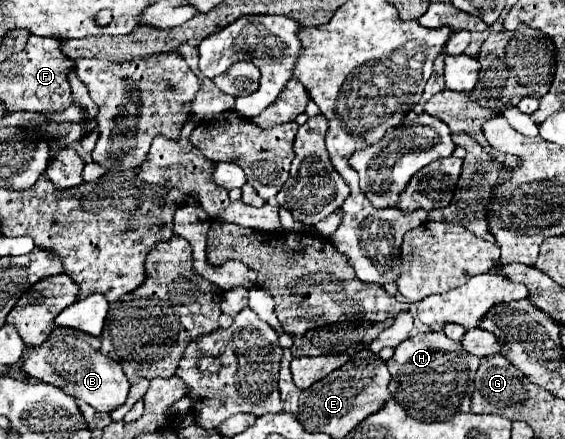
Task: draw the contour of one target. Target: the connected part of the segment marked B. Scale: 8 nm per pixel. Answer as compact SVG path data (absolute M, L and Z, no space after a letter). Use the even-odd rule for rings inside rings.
M67 332L51 334L47 342L43 342L43 346L25 346L21 358L21 370L47 384L59 386L61 390L65 390L65 394L71 394L73 398L87 402L95 410L103 410L103 412L111 412L119 408L129 392L129 382L119 362L91 348L85 340L77 338L75 334L67 334Z

